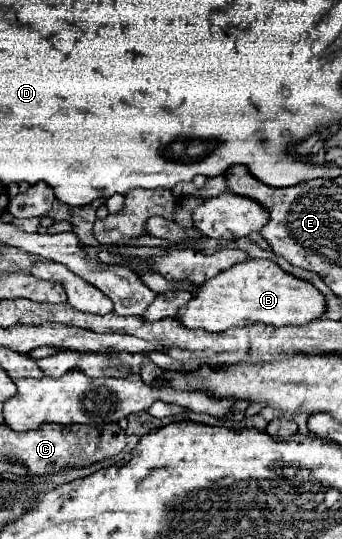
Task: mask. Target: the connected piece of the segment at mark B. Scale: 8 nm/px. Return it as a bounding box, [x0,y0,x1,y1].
[177,259,325,333]

